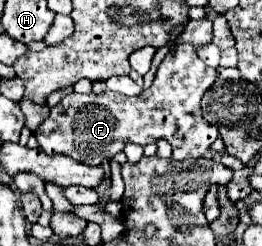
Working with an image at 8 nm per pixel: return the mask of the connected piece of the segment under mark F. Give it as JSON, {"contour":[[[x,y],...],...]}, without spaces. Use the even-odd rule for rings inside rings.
{"contour":[[[181,45],[177,53],[169,53],[161,61],[161,69],[156,72],[153,84],[141,95],[125,97],[115,91],[105,91],[103,95],[71,93],[51,109],[51,115],[35,129],[33,135],[45,153],[61,153],[87,165],[101,165],[115,153],[123,151],[127,143],[145,147],[159,139],[167,139],[171,143],[171,158],[175,161],[191,157],[199,159],[219,137],[217,127],[209,125],[201,117],[199,103],[215,79],[215,69],[207,67],[197,57],[193,45]]]}

